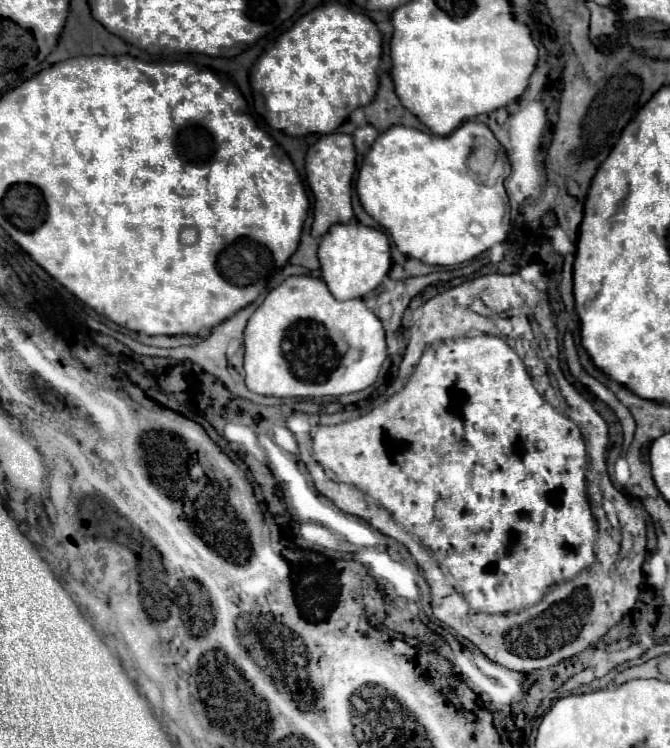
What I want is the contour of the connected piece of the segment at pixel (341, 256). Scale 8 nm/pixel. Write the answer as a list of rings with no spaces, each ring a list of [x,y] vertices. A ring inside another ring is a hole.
[[[357,220],[349,224],[335,224],[321,238],[319,262],[321,262],[323,280],[327,282],[331,294],[337,300],[363,298],[365,294],[375,290],[391,270],[389,240],[381,230],[367,228]]]

